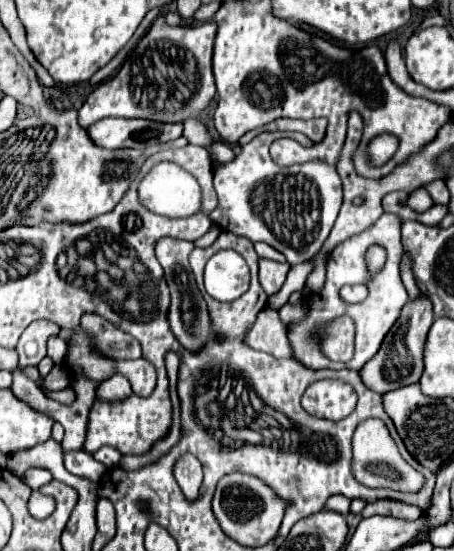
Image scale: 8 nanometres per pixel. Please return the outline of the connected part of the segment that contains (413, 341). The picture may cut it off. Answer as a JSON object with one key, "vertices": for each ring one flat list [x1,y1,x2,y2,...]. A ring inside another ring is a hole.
{"vertices":[[422,295,416,301,408,301,406,307,402,309,400,319,392,327,392,331,386,335,376,357,370,359,364,365,364,369,360,371,364,383,380,395,394,391,396,387,406,387,406,385,418,383,418,379,422,377,422,351,424,351,426,335,430,331,432,321,434,321,434,313,432,313,432,303,428,297]]}

